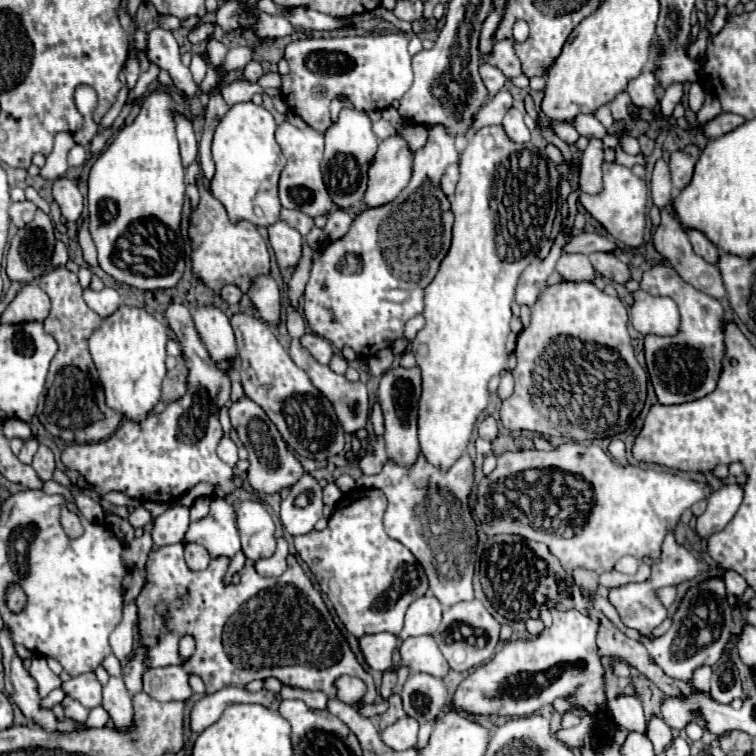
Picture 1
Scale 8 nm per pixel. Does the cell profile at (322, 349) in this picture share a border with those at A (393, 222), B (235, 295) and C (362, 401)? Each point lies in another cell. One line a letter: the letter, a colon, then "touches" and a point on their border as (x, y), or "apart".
A: touches (324, 339)
B: apart
C: touches (310, 354)

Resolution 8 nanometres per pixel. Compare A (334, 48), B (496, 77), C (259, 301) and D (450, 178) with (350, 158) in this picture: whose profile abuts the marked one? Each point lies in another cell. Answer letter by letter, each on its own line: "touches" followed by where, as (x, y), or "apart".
A: touches (358, 109)
B: apart
C: apart
D: apart

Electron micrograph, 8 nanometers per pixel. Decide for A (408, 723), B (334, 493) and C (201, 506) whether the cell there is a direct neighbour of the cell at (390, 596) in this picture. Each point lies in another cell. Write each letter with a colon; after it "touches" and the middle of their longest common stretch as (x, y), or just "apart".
A: apart
B: touches (340, 500)
C: apart

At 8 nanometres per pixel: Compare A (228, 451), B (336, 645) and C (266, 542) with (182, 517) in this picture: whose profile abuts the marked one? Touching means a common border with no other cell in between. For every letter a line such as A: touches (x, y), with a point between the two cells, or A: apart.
A: apart
B: touches (170, 544)
C: apart

